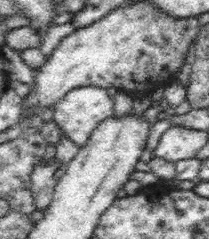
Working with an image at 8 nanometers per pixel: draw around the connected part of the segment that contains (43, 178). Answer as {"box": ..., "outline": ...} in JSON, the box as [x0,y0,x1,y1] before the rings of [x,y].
{"box":[31,158,64,212],"outline":[[[54,158],[49,163],[41,161],[39,165],[35,165],[35,169],[31,173],[32,194],[36,207],[43,212],[45,212],[54,196],[56,182],[52,176],[55,175],[55,170],[61,167],[64,167],[64,165]]]}

